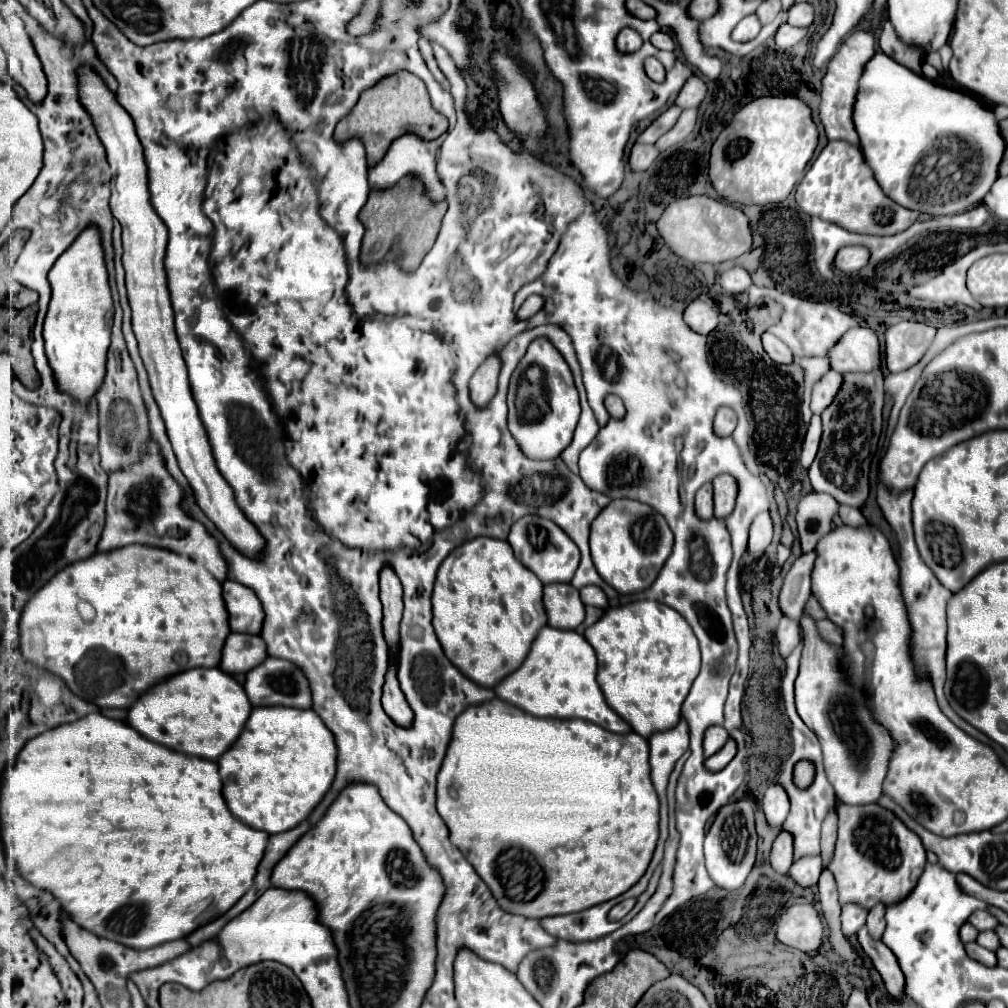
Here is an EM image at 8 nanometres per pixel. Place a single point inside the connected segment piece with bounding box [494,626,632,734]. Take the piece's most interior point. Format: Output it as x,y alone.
558,678

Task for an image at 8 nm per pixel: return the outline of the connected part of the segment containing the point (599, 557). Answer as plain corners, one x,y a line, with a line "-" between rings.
614,500
608,504
590,530
590,552
592,562
606,584
616,588
620,594
632,594
646,590
658,576
666,558
672,552
674,536
666,520
650,506
636,500

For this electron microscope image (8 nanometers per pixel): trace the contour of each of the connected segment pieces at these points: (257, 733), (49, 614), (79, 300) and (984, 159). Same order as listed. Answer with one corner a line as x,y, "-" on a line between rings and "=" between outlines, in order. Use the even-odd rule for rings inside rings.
286,706
254,708
240,738
218,758
224,784
224,800
236,818
256,830
268,834
292,830
310,816
310,812
320,804
332,786
336,774
336,754
338,748
330,728
324,726
322,718
318,718
314,710
298,710
=
130,544
130,546
124,546
124,548
112,550
112,552
94,554
88,560
74,562
74,564
66,566
28,600
28,604
24,606
24,612
22,612
22,620
20,620
22,654
30,662
38,664
40,668
44,668
52,674
58,674
68,684
68,688
76,696
80,696
82,700
90,700
90,668
92,668
92,704
96,704
98,708
130,708
146,690
150,690
150,686
162,682
162,678
166,678
166,676
178,674
182,670
174,662
174,654
178,650
186,650
186,654
188,654
188,664
184,668
216,668
218,658
222,658
222,642
226,642
228,634
230,634
228,612
226,612
226,606
224,606
222,588
220,588
218,580
202,564
190,560
188,556
180,556
172,550
152,548
152,546
142,546
142,544
=
86,226
86,230
78,234
72,246
54,262
48,272
48,282
52,286
52,298
44,320
46,356
60,390
80,402
88,402
106,374
106,352
114,316
98,226
=
882,52
874,54
860,78
858,100
854,104
854,124
858,126
862,152
874,178
884,192
904,208
930,216
966,212
982,204
982,198
998,178
998,166
1006,144
1002,142
1000,122
994,112
978,98
956,88
934,84

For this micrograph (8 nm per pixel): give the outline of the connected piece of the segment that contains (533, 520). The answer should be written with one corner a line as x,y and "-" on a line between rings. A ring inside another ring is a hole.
524,516
518,522
514,522
508,544
514,550
514,556
528,568
532,570
542,584
552,584
552,582
570,582
578,562
580,562
580,550
578,546
566,536
566,532
556,526
552,520
540,518
540,516

